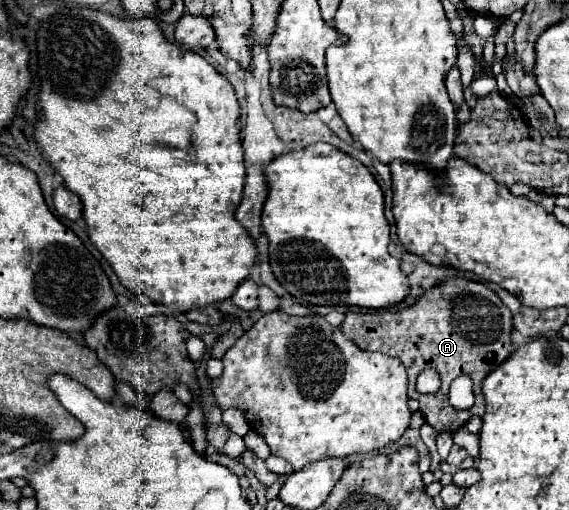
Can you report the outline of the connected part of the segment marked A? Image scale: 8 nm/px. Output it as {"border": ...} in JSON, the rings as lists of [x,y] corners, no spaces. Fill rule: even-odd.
{"border":[[[459,276],[441,280],[433,288],[425,290],[411,306],[401,310],[383,308],[347,312],[341,330],[363,350],[377,350],[389,356],[397,356],[403,362],[409,374],[409,398],[419,400],[419,410],[423,412],[423,418],[437,432],[455,432],[473,414],[481,416],[485,412],[481,382],[513,352],[509,340],[509,334],[513,330],[511,312],[485,284]],[[425,368],[433,368],[441,378],[441,388],[435,394],[419,394],[415,390],[415,380]],[[463,374],[473,380],[475,404],[471,410],[455,410],[449,404],[449,384]]]}

